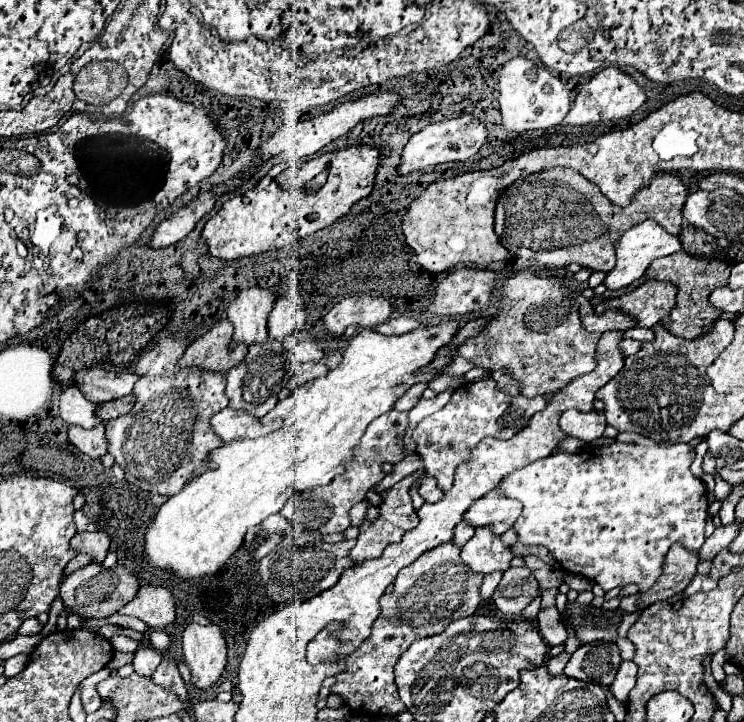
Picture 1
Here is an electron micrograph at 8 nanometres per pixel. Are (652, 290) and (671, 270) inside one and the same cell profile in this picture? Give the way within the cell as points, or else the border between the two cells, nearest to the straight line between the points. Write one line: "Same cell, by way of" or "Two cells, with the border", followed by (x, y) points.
Two cells, with the border (647, 278), (672, 282), (678, 288), (675, 307), (660, 323)

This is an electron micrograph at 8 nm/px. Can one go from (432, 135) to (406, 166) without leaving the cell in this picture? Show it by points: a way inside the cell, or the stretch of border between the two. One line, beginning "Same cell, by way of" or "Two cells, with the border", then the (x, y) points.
Same cell, by way of (416, 150)

